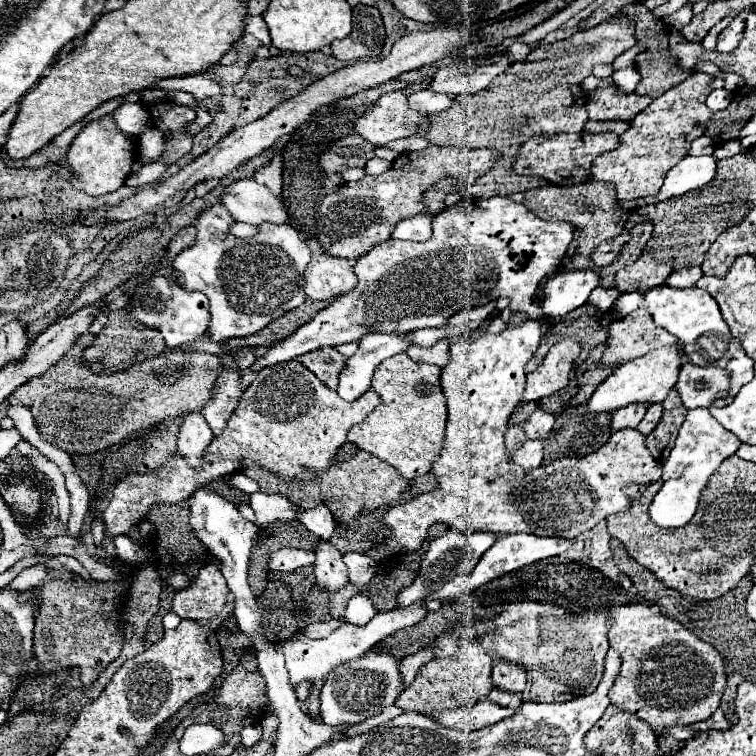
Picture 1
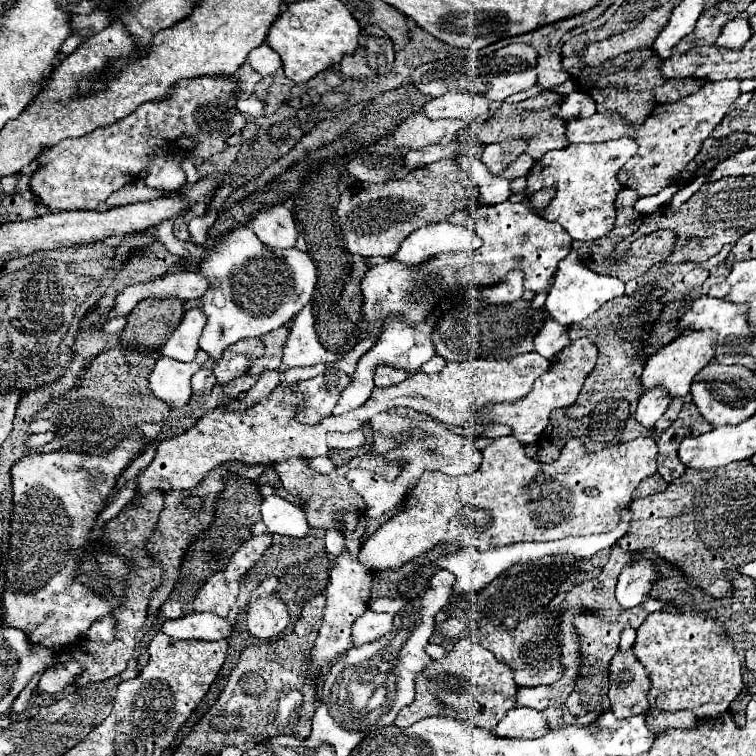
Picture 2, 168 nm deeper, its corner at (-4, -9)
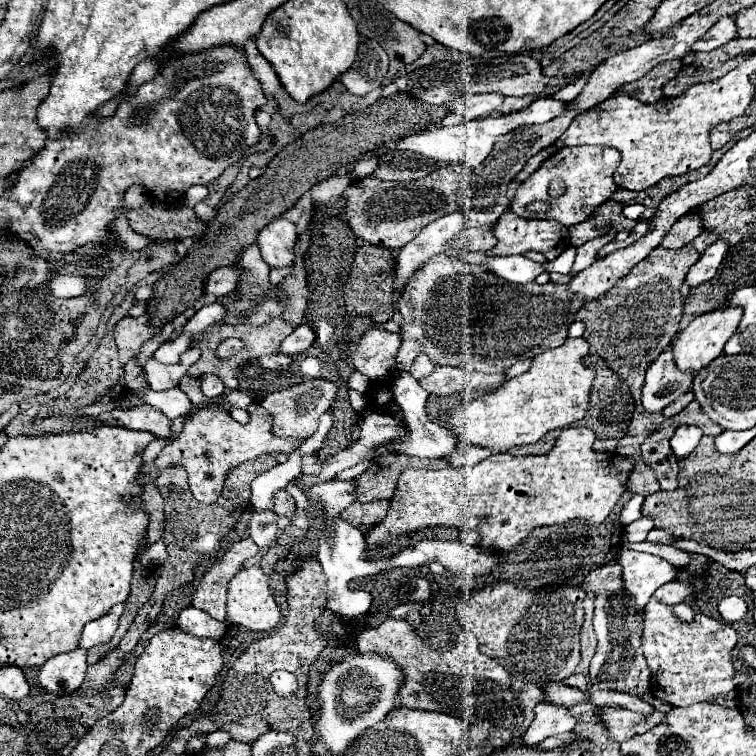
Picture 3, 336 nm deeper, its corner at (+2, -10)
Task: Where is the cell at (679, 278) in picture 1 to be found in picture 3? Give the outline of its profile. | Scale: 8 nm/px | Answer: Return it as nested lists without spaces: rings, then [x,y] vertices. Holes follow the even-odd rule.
[[[717,240],[713,244],[709,244],[705,248],[705,252],[701,254],[701,258],[691,266],[691,270],[687,274],[687,284],[691,288],[695,288],[695,286],[701,286],[701,284],[713,280],[713,276],[719,270],[727,250],[729,250],[729,242],[727,240]]]

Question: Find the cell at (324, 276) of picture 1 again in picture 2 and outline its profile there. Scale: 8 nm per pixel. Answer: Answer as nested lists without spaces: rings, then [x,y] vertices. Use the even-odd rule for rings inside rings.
[[[309,301],[303,311],[293,319],[293,327],[283,347],[283,367],[311,367],[311,365],[336,362],[343,355],[332,353],[320,345],[315,331],[313,301]]]

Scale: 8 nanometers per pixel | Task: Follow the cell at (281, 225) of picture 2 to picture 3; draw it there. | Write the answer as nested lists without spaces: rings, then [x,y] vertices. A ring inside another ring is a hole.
[[[275,218],[257,236],[261,256],[269,264],[269,268],[293,266],[295,240],[297,240],[297,226],[285,218]]]

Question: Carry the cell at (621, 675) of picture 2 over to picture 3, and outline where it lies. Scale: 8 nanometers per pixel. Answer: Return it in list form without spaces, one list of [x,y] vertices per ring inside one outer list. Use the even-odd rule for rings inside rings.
[[[617,558],[611,564],[605,564],[593,570],[585,582],[583,590],[595,596],[595,636],[597,636],[597,650],[591,660],[589,678],[591,690],[619,690],[627,694],[641,696],[651,686],[651,670],[641,650],[641,634],[643,634],[643,612],[633,610],[633,600],[625,592],[623,584],[623,568]]]

